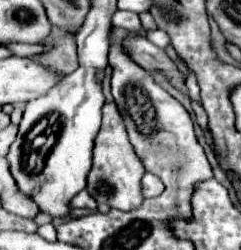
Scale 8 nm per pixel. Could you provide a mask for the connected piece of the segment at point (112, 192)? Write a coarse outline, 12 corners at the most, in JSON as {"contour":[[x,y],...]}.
{"contour":[[114,102],[102,108],[86,190],[134,210],[144,166]]}

